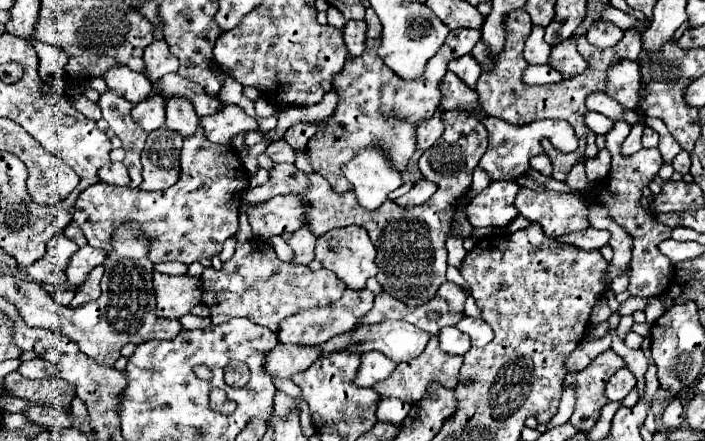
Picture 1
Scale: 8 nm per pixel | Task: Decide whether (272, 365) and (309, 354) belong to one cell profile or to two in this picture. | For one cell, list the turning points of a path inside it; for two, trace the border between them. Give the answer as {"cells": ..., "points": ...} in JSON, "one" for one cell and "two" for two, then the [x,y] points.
{"cells":"one","points":[[298,363]]}

